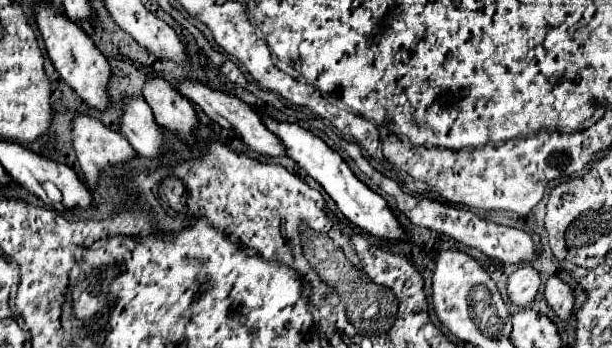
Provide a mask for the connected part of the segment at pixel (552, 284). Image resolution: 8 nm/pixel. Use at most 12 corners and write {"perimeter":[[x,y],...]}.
{"perimeter":[[551,276],[545,300],[563,322],[575,304],[569,284]]}

